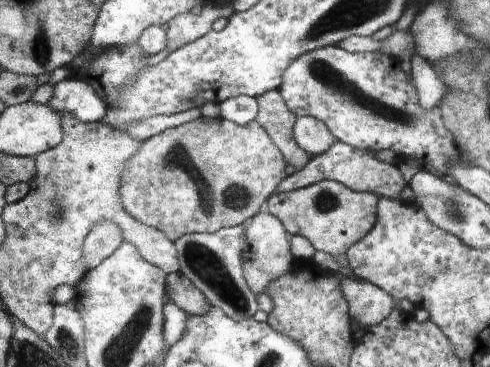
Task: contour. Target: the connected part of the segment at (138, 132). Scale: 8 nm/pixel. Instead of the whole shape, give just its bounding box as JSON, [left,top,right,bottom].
[116,107,202,142]

